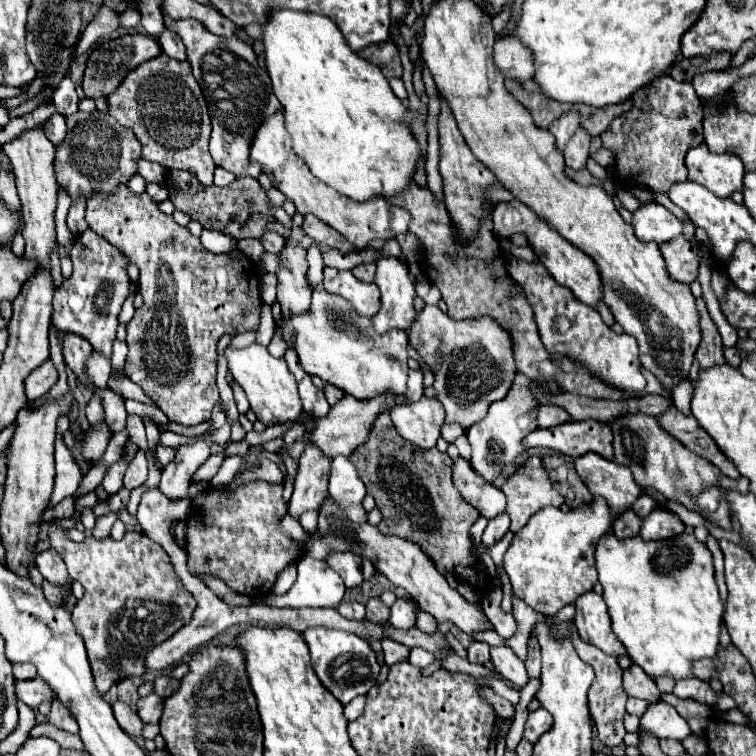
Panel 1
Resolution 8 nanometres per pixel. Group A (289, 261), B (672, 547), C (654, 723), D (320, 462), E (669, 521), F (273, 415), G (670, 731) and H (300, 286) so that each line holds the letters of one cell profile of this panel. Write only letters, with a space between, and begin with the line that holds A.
A H
B
C G
D
E
F

